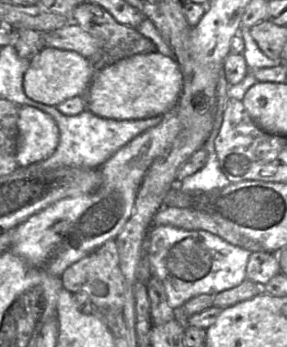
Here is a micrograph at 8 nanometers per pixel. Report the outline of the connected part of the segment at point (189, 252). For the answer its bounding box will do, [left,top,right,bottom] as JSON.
[147,225,251,310]

